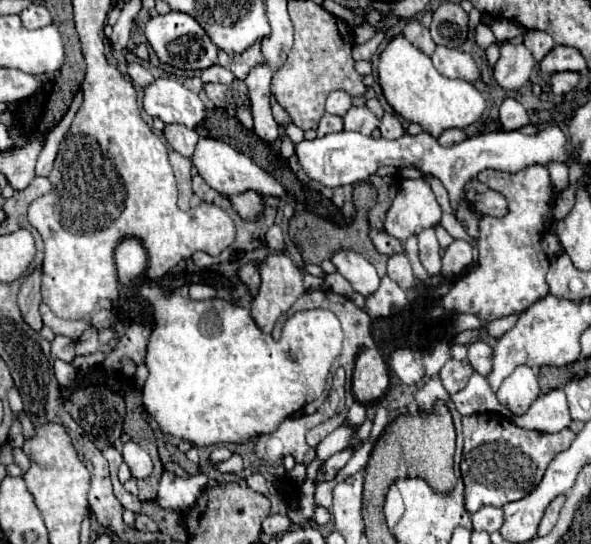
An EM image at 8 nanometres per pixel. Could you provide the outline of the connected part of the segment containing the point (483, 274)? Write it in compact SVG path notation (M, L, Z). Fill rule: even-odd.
M541 165L517 173L487 169L479 177L507 199L507 213L503 217L481 217L477 267L458 278L445 297L431 303L427 311L429 319L439 319L445 313L471 313L483 321L501 319L527 309L527 305L533 305L539 297L549 293L545 283L549 261L541 249L545 221L553 215L553 187L551 179L547 183L547 169ZM479 265L483 265L483 269L479 269Z

